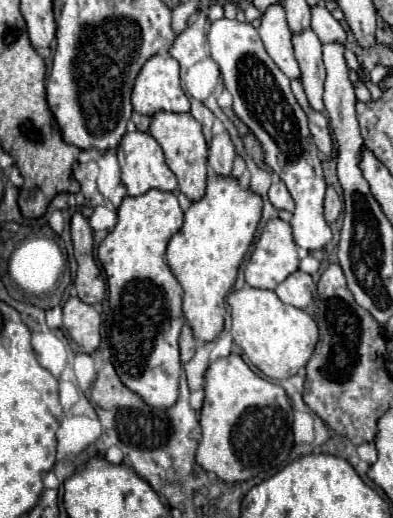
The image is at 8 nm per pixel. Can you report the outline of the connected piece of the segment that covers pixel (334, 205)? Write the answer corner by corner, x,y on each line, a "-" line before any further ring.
327,188
327,196
325,196
325,220
327,224
333,224
339,214
343,210
343,202
339,198
339,194
333,188

